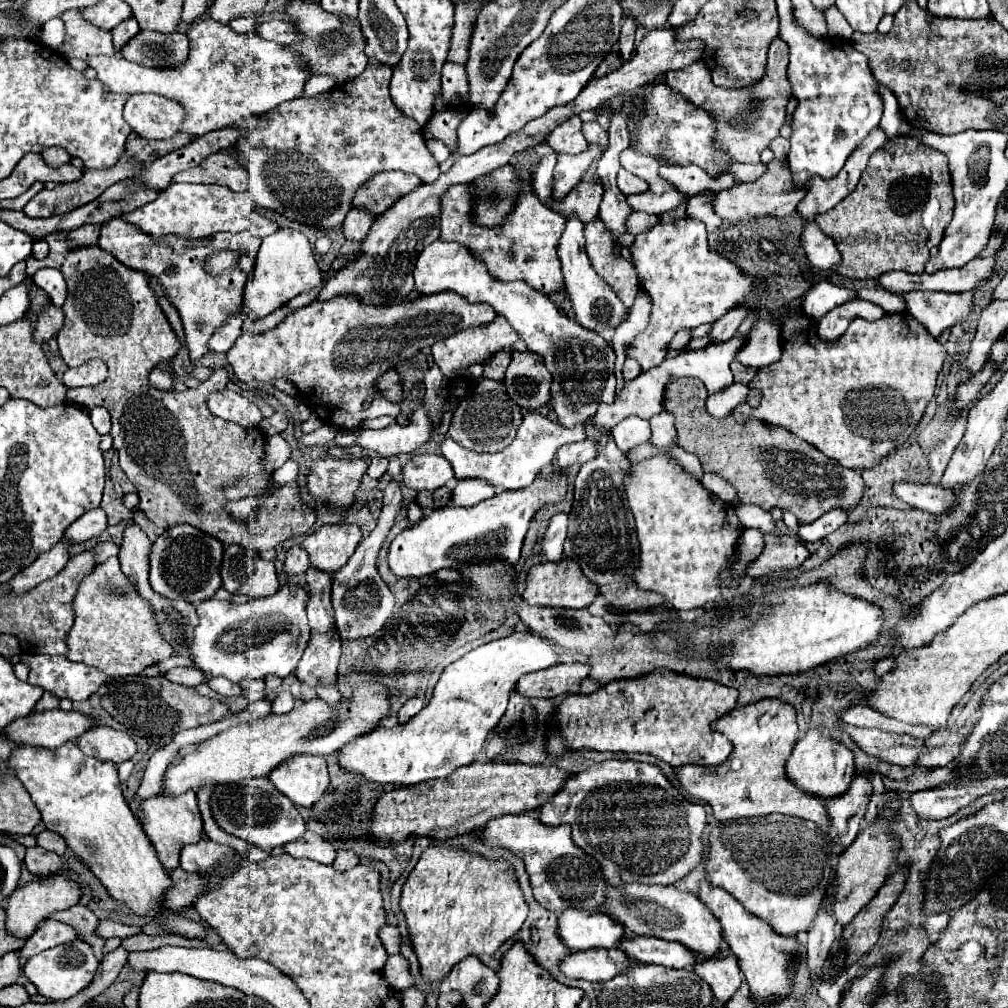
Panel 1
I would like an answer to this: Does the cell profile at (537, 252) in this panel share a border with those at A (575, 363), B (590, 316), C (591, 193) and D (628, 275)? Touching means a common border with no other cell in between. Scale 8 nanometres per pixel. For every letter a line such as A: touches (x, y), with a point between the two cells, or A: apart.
A: touches (489, 271)
B: touches (558, 254)
C: touches (555, 211)
D: apart

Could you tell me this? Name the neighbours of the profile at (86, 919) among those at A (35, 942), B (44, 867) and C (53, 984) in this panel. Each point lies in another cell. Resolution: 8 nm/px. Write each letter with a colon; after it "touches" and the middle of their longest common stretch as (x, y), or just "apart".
A: touches (67, 924)
B: apart
C: touches (90, 947)

